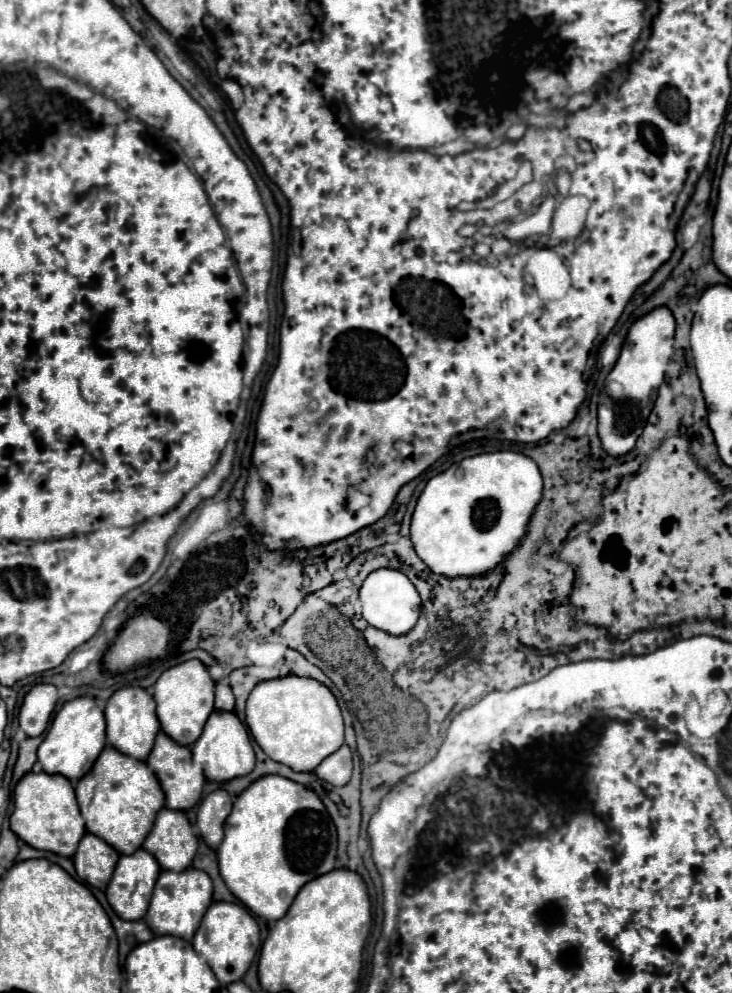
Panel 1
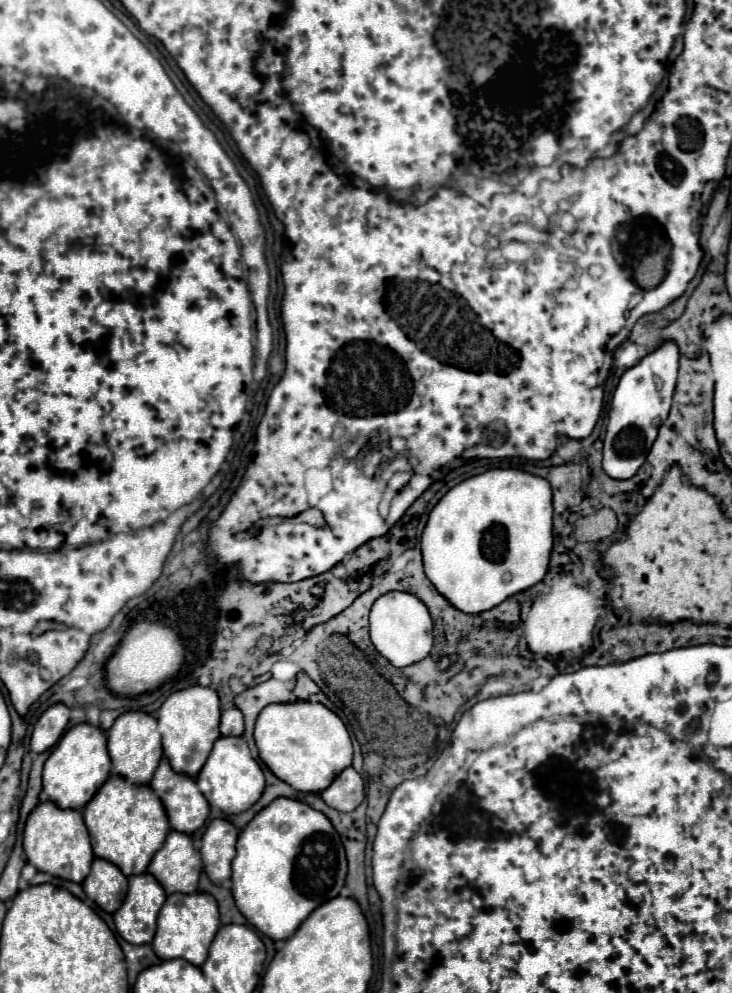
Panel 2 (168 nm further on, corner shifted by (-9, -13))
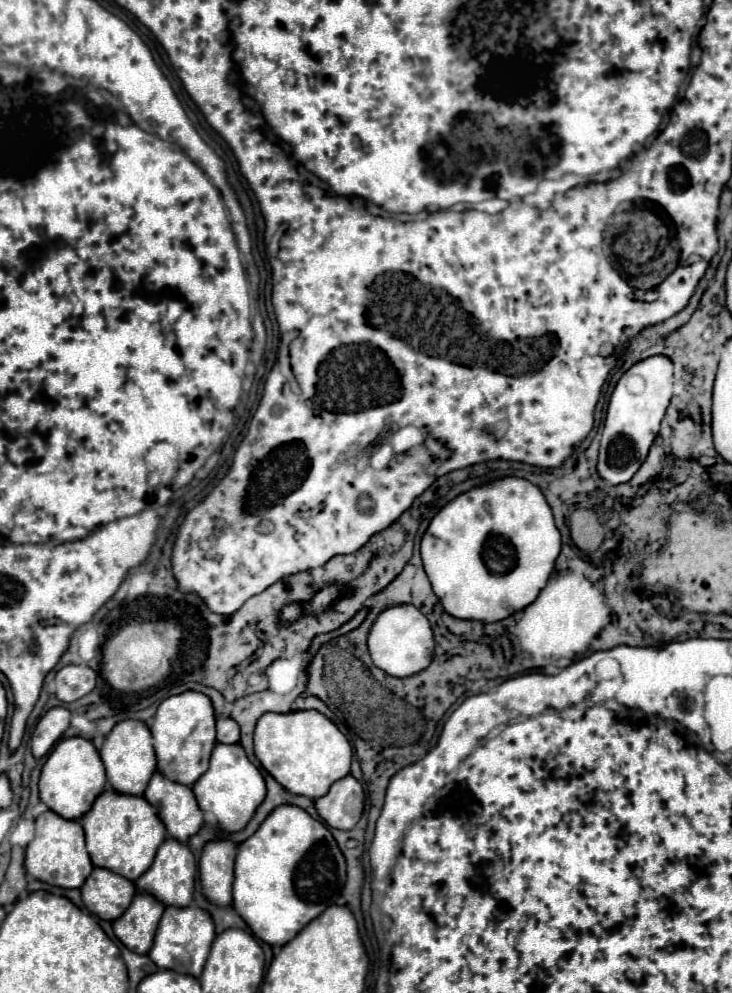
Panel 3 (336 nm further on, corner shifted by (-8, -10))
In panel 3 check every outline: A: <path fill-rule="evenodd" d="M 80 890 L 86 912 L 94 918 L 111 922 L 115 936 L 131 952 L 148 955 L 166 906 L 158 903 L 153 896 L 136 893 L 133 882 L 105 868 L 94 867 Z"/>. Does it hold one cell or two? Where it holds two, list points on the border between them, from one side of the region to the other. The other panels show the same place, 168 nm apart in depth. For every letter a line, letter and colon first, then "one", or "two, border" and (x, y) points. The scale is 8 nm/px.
A: two, border (135, 892), (128, 906), (112, 923)

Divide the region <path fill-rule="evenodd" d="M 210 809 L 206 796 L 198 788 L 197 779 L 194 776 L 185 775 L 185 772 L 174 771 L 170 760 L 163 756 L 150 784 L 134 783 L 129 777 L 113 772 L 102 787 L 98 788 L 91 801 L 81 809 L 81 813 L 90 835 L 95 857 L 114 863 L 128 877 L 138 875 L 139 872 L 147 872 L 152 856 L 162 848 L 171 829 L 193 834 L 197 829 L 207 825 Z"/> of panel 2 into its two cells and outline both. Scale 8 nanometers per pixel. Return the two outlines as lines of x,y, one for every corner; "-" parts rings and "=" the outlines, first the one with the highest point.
165,756
156,768
150,781
150,787
154,789
155,795
158,795
162,800
171,829
193,834
197,829
208,824
207,820
211,806
206,796
200,792
197,779
194,776
185,775
185,772
174,771
174,768
170,765
170,760
=
117,772
110,774
81,813
95,857
114,863
127,877
147,872
152,856
171,830
164,804
150,784
134,783

